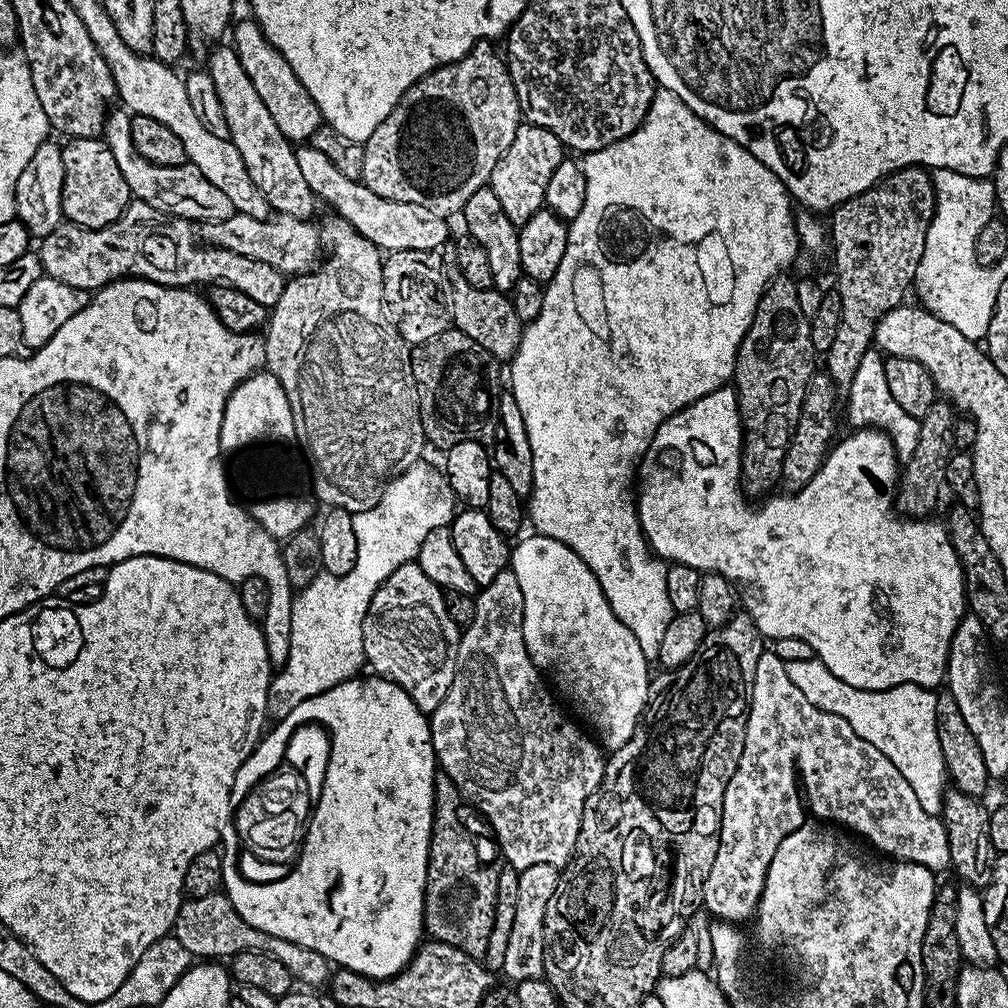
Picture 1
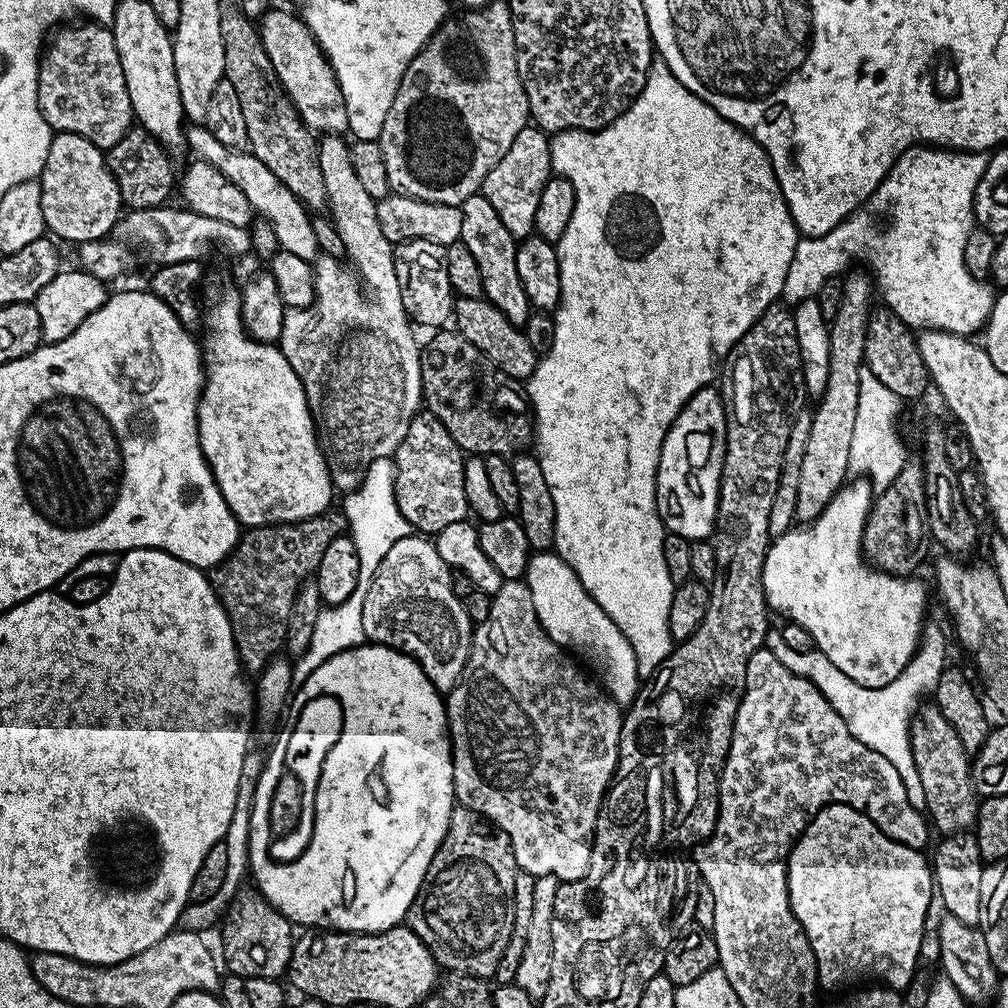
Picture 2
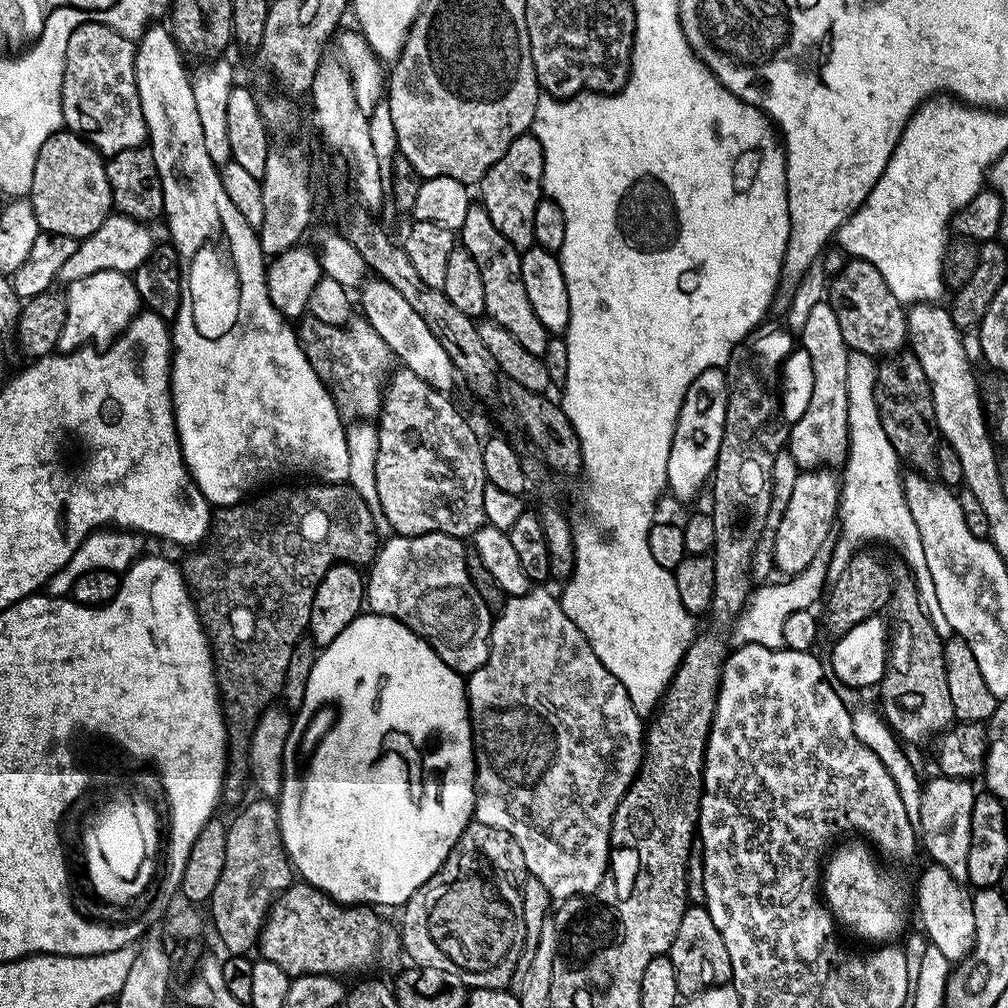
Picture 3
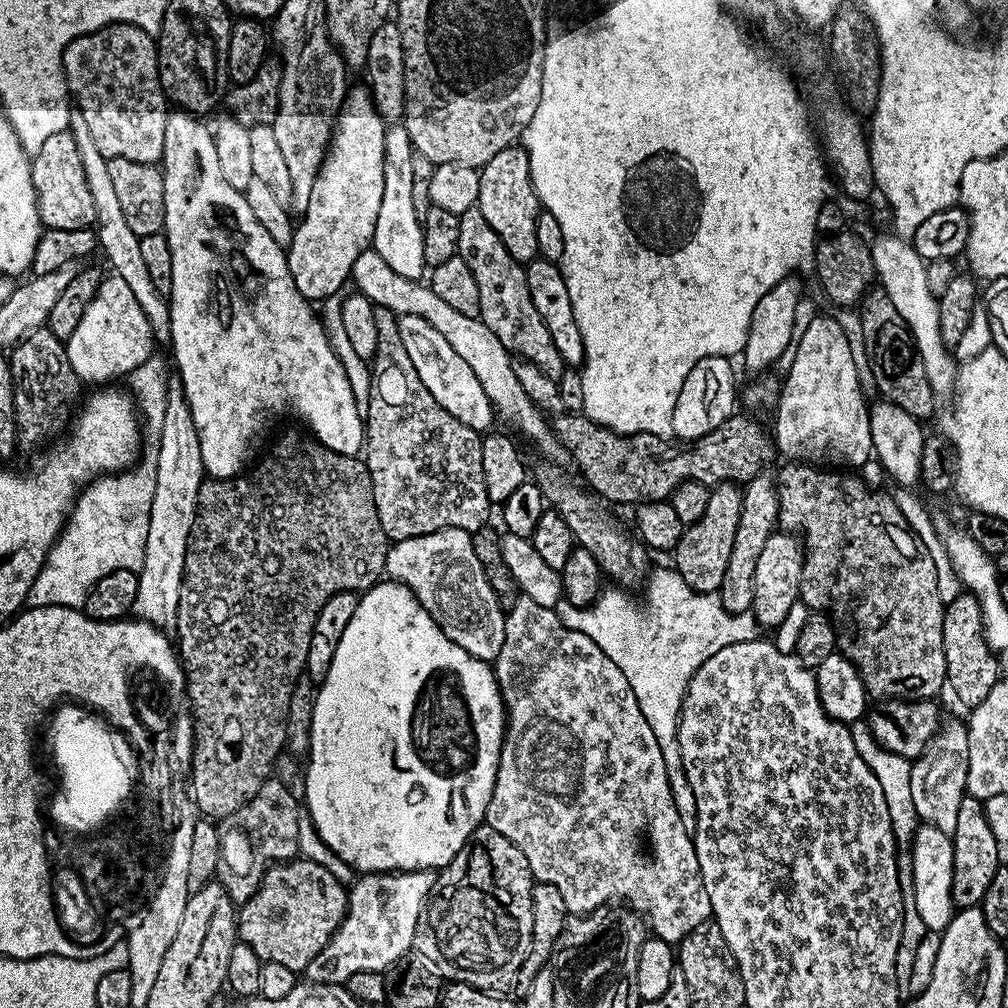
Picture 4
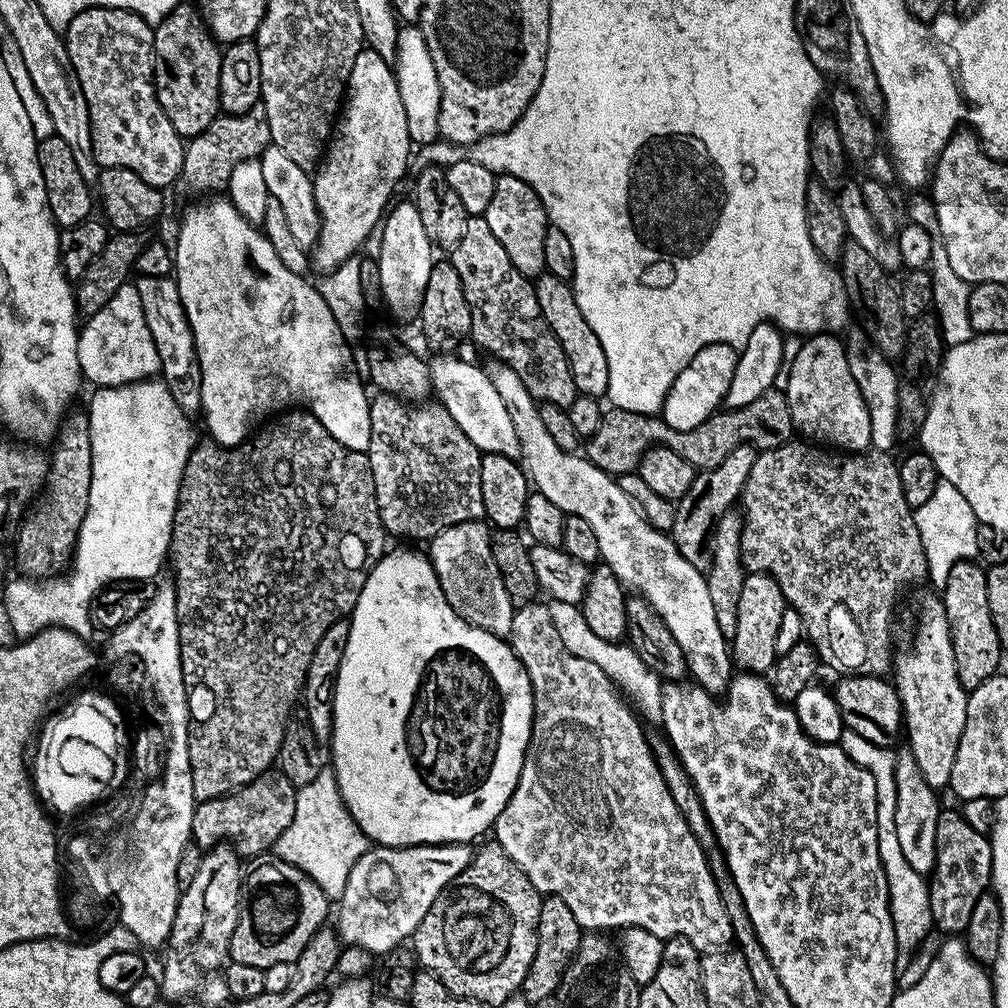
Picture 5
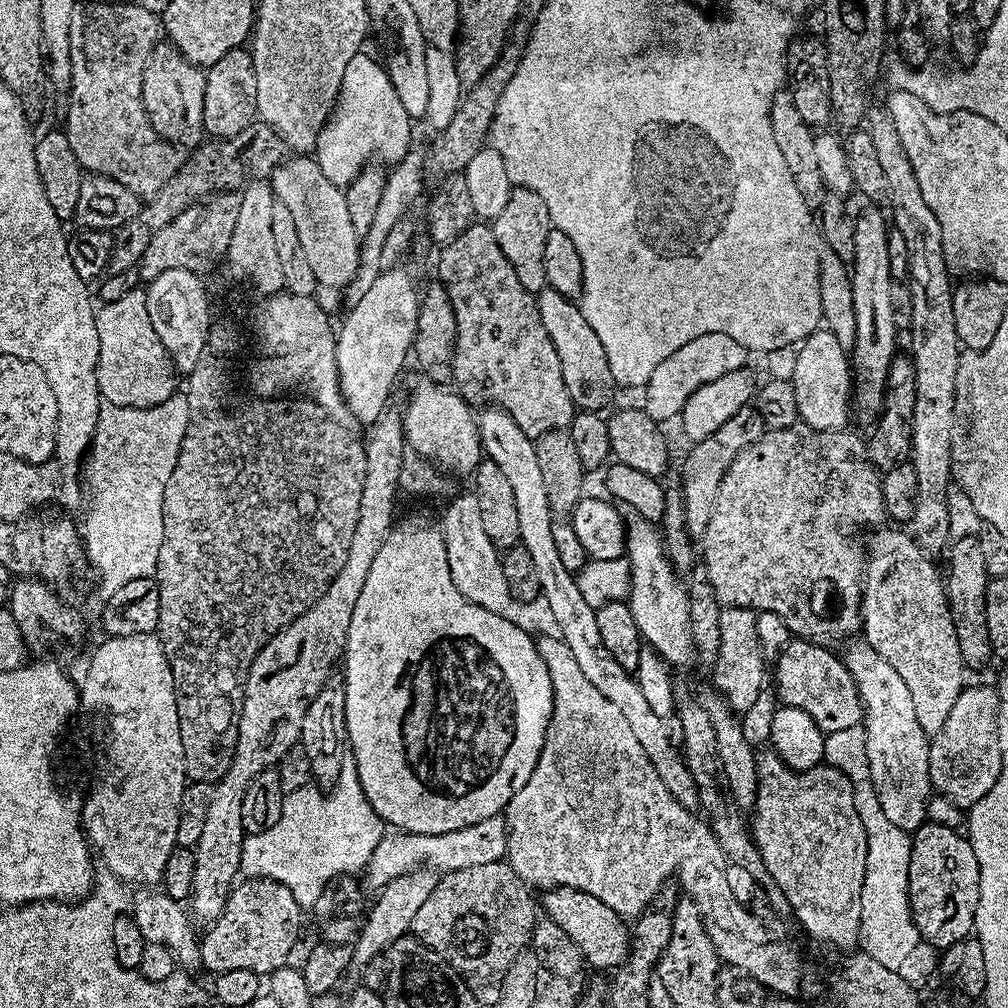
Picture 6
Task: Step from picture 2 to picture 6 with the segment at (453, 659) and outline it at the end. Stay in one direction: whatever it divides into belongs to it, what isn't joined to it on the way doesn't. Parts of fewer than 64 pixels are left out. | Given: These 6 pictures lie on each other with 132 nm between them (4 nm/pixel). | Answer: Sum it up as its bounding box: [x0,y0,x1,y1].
[442,495,510,613]

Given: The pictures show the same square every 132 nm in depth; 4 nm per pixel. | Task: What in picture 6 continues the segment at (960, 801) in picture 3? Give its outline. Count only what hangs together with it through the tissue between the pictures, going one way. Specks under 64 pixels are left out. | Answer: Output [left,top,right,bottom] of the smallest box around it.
[862,530,966,734]

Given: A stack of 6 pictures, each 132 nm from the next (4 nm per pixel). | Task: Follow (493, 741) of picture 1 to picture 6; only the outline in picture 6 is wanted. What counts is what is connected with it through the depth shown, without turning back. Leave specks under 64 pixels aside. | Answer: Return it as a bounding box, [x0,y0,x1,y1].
[506,635,686,918]

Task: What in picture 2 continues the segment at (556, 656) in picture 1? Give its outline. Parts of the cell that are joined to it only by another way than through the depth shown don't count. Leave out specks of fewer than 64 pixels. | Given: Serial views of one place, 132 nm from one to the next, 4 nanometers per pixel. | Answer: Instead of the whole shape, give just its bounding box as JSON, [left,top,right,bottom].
[526,551,642,704]

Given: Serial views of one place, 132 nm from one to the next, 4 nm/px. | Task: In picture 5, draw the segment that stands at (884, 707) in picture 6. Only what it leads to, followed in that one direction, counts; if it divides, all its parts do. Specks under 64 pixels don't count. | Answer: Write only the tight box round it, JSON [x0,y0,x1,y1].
[894,750,942,874]

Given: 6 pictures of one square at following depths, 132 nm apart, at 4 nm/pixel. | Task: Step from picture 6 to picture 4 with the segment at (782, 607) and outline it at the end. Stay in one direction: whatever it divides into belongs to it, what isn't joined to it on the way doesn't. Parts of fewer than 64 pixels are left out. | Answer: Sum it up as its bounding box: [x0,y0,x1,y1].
[776,462,948,702]

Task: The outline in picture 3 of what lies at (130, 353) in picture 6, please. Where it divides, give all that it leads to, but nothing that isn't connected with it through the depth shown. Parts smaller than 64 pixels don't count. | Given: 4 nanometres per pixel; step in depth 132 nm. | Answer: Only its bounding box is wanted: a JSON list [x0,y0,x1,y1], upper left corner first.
[56,270,142,353]

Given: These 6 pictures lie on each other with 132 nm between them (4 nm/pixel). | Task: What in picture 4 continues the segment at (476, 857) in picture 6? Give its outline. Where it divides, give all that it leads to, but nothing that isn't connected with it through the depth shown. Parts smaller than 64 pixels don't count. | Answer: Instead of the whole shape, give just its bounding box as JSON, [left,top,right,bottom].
[303,872,433,986]

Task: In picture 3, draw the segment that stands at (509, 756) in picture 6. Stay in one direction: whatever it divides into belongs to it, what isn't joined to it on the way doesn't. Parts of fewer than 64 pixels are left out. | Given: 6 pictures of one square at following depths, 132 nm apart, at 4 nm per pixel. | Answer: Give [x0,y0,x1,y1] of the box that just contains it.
[278,610,476,908]

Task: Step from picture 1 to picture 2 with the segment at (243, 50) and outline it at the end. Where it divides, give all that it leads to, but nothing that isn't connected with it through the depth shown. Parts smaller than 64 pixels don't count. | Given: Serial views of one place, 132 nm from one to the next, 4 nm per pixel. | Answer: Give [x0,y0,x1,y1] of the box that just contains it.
[258,7,348,134]

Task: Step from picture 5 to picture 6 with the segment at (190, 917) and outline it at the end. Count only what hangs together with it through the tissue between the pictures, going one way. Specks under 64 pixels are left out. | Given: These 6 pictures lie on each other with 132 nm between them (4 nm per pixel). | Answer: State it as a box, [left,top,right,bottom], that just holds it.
[190,415,406,922]

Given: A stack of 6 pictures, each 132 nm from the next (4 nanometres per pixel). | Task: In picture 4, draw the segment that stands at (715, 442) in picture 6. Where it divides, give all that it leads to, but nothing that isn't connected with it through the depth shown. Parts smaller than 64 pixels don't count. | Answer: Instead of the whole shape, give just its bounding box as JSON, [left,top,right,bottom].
[674,482,742,593]

